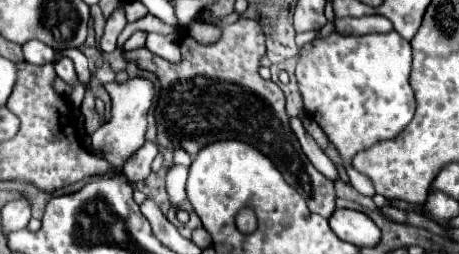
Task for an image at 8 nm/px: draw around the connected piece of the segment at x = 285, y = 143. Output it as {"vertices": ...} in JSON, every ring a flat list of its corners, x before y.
{"vertices":[[241,18,231,26,221,26,223,36,209,46,195,40,181,40,183,62,179,66,161,56,151,54,147,48,125,52,141,68,153,72,161,80,161,96,157,100,157,144,159,148,185,148,195,156,203,146,215,140,241,140,273,160,285,180,297,188,305,198,311,212,329,218,335,210,333,182,325,178,305,158,295,134,289,128,285,112,285,96,273,80,259,76,261,58,265,56,265,36,255,20]]}

